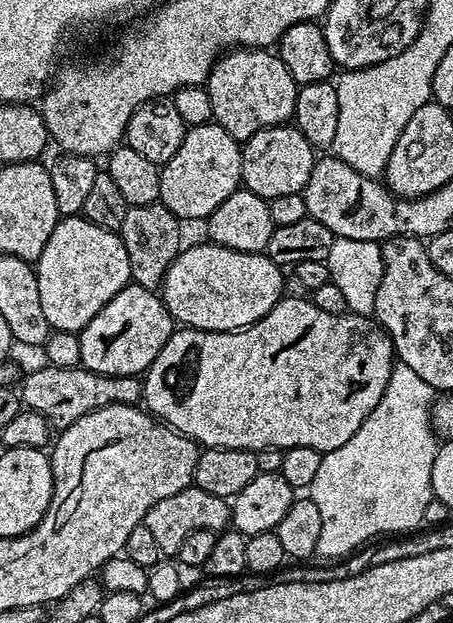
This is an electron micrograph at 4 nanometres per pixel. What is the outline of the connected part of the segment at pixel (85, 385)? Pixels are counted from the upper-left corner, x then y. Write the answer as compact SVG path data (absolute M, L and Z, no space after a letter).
M42 364L39 370L32 371L23 382L20 402L25 409L40 412L40 416L44 416L51 427L65 428L80 420L80 416L88 416L88 412L96 412L105 406L132 406L141 403L142 385L134 376L113 378L107 374L83 370L78 366Z

